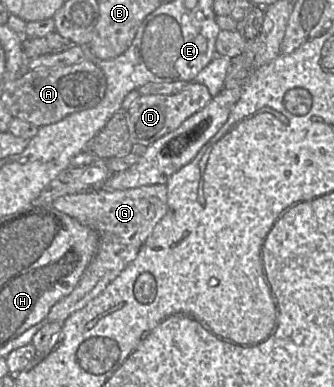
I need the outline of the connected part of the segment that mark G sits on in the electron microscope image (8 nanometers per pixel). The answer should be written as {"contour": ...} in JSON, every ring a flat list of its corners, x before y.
{"contour":[[166,184,141,186,128,190,97,190,90,193,65,195,52,204,56,210,78,220,98,235,98,249,73,291,50,310,47,323,64,321,74,312,85,307,131,263,167,211]]}

